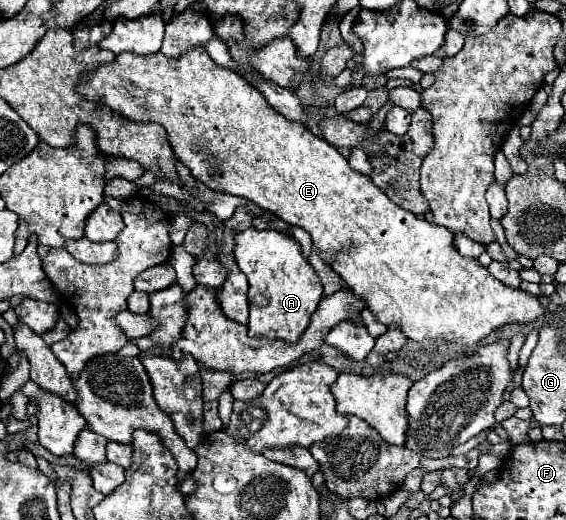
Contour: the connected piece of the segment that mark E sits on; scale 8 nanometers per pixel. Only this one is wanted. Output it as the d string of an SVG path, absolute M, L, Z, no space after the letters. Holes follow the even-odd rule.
M200 46L188 50L182 58L166 58L166 56L160 54L160 52L154 54L154 56L138 56L138 54L124 52L124 54L120 54L114 62L104 64L104 66L98 66L98 70L92 72L92 74L88 74L88 78L84 76L84 80L82 80L82 84L78 86L78 90L80 90L80 94L84 94L88 100L98 100L100 104L106 104L108 108L112 108L114 112L118 112L120 116L124 116L124 118L128 118L128 120L132 120L132 122L154 122L154 124L164 126L166 132L168 132L168 140L170 140L172 148L176 150L178 160L184 162L184 165L190 169L190 172L192 172L196 180L204 182L204 184L210 186L212 190L224 190L224 192L228 192L228 194L242 196L242 198L254 202L256 206L260 206L260 208L264 208L264 210L276 214L276 216L278 216L280 220L284 220L286 224L294 224L294 226L304 228L304 230L312 236L312 244L314 244L314 248L318 250L318 256L332 266L332 270L344 280L346 288L350 288L356 296L360 296L360 298L366 302L366 306L368 306L368 310L374 314L374 318L376 318L380 324L396 326L396 328L402 330L404 336L410 338L410 340L416 340L416 342L422 342L422 344L428 344L428 342L432 342L432 340L444 340L444 342L456 342L456 344L460 344L462 348L468 348L468 346L478 344L482 338L486 338L488 334L500 330L500 328L506 326L506 324L530 324L530 322L534 322L538 316L542 316L542 314L548 312L546 306L540 302L538 296L532 296L532 294L528 294L528 292L524 292L524 290L520 290L520 288L514 290L514 288L508 288L508 286L500 284L500 280L496 280L496 278L488 272L488 268L482 266L476 258L466 258L466 256L462 256L462 254L456 250L456 246L454 246L454 234L452 234L448 228L438 226L438 224L432 224L432 222L428 222L428 220L424 220L424 218L418 218L416 214L412 214L412 212L408 212L408 210L396 206L384 192L378 190L378 186L374 186L374 182L372 182L368 176L364 176L364 174L352 170L352 168L348 166L348 160L346 160L334 146L330 146L324 138L312 134L304 124L292 122L292 120L284 118L282 114L278 114L278 112L264 100L264 96L262 96L258 90L254 90L254 86L252 86L250 82L246 82L240 74L236 74L236 72L232 72L232 70L226 70L226 68L216 66L216 64L210 60L208 52L206 52L204 48L200 48ZM210 166L218 168L220 172L218 172L218 174L210 174Z

